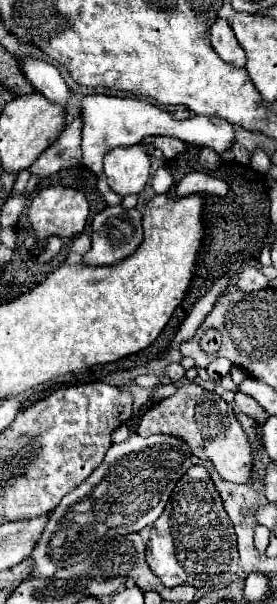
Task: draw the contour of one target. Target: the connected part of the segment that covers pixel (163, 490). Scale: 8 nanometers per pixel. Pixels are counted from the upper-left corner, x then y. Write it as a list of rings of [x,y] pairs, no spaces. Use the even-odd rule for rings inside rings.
[[[132,434],[128,440],[112,444],[94,474],[68,492],[54,512],[50,512],[42,538],[30,554],[34,562],[30,576],[52,578],[58,568],[68,568],[86,560],[88,552],[98,550],[104,540],[138,532],[154,524],[176,482],[190,466],[192,452],[188,444],[170,434],[152,434],[148,438]]]

